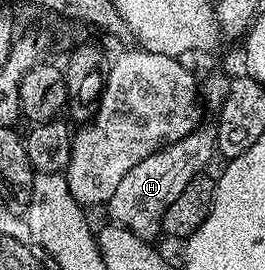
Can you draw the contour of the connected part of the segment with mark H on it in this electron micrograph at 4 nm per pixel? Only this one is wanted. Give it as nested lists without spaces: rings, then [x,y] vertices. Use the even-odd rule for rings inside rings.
[[[198,127],[174,144],[166,144],[155,154],[143,158],[139,166],[131,166],[131,170],[127,170],[123,182],[115,186],[115,194],[111,194],[107,202],[107,209],[109,208],[110,214],[113,215],[110,217],[116,223],[125,225],[142,238],[153,238],[153,235],[161,232],[161,219],[167,206],[171,206],[171,202],[175,202],[175,198],[183,194],[183,189],[187,182],[191,182],[191,178],[206,171],[205,163],[215,156],[214,129],[205,127]]]

